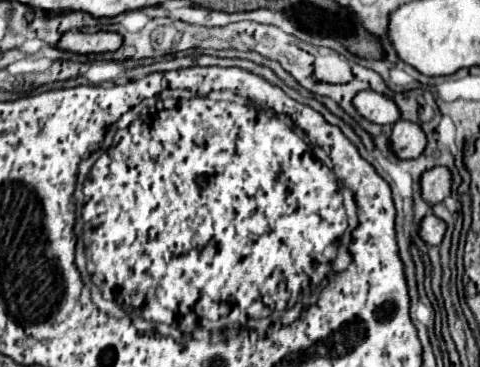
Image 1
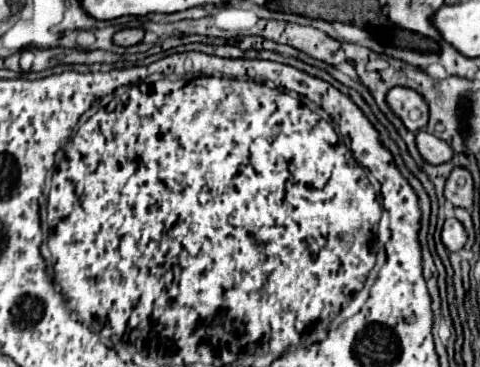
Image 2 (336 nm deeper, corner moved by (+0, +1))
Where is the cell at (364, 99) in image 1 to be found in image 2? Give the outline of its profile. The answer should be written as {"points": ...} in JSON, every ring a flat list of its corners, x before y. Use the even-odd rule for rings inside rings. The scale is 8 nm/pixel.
{"points":[[393,87,387,93,387,103,395,115,401,117,409,131,419,131,427,127,429,121,429,107,425,99,409,87]]}

